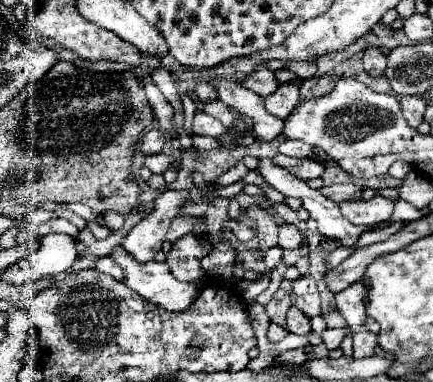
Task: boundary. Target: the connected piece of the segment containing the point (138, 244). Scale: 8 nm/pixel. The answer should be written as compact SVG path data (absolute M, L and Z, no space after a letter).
M185 189L161 191L153 201L151 213L147 213L125 237L125 251L139 263L153 261L155 253L161 249L171 221L179 215L179 209L183 207L187 197L189 191Z

